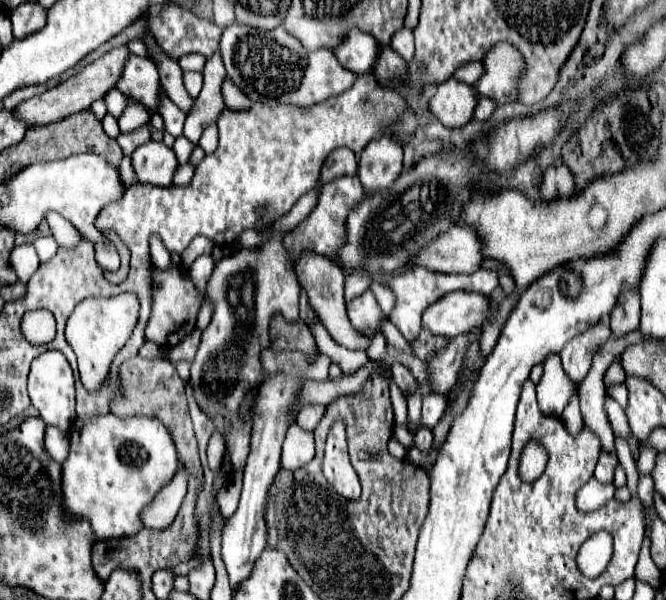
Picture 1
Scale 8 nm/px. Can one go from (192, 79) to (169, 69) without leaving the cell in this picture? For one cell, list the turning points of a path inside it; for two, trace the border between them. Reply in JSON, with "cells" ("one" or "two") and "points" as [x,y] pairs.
{"cells":"two","points":[[183,70],[184,87],[186,88],[186,91],[188,91],[188,93],[190,94],[190,97],[193,98]]}

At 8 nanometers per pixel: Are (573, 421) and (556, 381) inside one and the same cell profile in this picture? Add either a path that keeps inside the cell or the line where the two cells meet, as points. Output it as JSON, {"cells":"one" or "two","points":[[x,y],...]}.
{"cells":"two","points":[[560,418],[562,416],[564,408],[566,407],[566,405],[568,405],[570,399],[574,397],[574,395],[578,394]]}

